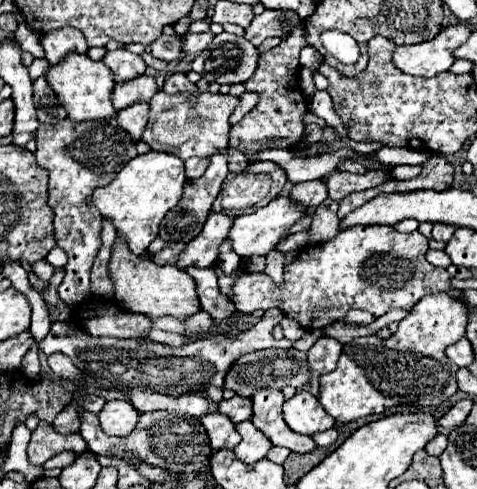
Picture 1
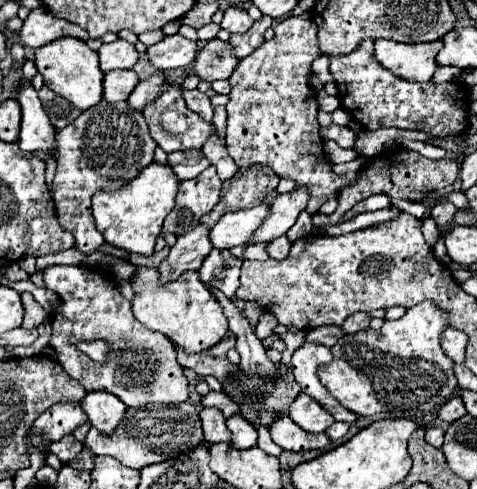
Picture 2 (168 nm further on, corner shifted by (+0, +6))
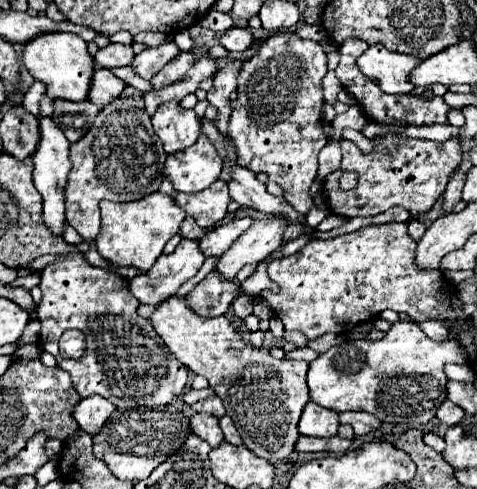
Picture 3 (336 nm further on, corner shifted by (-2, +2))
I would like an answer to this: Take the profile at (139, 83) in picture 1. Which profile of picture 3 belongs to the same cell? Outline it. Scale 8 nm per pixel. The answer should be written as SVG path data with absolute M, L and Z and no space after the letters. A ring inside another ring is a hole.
M98 69L98 71L94 71L94 77L92 77L92 85L90 85L90 91L88 91L88 101L104 107L104 105L112 103L116 97L120 97L124 87L126 87L124 81L118 79L112 71Z

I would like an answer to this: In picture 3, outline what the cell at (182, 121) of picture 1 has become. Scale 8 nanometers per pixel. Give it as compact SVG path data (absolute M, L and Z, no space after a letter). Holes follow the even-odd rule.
M176 101L160 105L152 117L152 125L166 153L188 149L200 137L200 119L192 109L180 107Z

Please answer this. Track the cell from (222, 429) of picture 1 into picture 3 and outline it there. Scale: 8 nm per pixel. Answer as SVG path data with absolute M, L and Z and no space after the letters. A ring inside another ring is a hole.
M194 413L194 415L190 417L190 427L192 427L192 431L194 431L200 439L204 439L210 447L218 447L218 445L224 441L224 437L222 437L222 433L220 433L218 419L212 417L212 415Z

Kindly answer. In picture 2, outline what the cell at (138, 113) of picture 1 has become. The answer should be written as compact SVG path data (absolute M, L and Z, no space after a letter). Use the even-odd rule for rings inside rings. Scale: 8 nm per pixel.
M152 75L150 79L140 81L126 101L130 105L130 109L142 111L146 105L150 105L158 97L162 83L164 83L164 77L160 77L160 75Z

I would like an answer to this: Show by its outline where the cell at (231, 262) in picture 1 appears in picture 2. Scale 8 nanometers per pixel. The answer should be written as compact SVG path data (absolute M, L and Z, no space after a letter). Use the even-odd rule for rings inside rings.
M212 249L198 269L198 275L206 285L220 289L226 297L232 297L240 285L240 267L242 259L234 257L228 249Z

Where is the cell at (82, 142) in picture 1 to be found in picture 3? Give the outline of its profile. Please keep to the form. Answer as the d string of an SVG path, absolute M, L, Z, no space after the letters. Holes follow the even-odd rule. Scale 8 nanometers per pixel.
M104 109L90 131L78 143L70 145L70 161L72 171L66 187L66 223L86 241L94 241L100 231L98 203L102 199L138 201L156 193L164 179L166 151L144 109Z

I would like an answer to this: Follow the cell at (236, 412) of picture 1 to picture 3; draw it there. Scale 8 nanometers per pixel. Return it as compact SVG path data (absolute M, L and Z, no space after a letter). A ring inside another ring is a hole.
M214 395L214 397L208 397L208 399L204 399L204 401L194 403L192 409L198 411L198 413L210 413L210 415L214 415L214 417L218 417L218 419L226 413L220 397L216 397L216 395Z

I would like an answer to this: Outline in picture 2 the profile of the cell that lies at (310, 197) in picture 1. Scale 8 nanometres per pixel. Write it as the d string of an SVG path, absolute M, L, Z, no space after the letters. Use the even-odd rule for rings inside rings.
M296 187L290 193L282 193L274 199L274 203L270 205L270 215L266 217L266 221L260 225L258 233L254 233L250 243L258 243L258 241L272 241L280 235L286 235L286 231L296 223L300 211L306 209L308 203L308 193L310 189L306 187Z

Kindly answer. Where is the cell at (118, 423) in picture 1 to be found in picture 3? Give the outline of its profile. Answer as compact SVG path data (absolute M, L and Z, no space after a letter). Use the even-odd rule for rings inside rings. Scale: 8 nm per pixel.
M92 395L92 397L82 399L82 401L74 407L72 417L76 419L78 427L80 427L84 433L96 435L96 433L102 429L104 421L112 415L114 409L116 409L116 407L114 407L108 399L104 399L104 397L100 397L100 395Z

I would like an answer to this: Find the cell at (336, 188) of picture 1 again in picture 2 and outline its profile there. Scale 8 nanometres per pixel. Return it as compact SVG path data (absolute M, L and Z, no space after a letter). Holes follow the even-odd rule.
M308 13L298 17L286 17L278 25L274 25L274 39L264 41L262 47L258 47L254 53L244 57L238 67L234 69L230 81L230 103L226 105L228 111L228 127L226 127L226 149L230 157L236 161L238 167L250 167L254 163L268 165L274 173L280 177L290 177L296 181L296 185L308 185L310 187L310 201L306 211L316 213L324 201L330 197L336 197L338 191L344 187L354 185L356 173L348 175L336 175L332 171L332 163L324 155L324 145L320 137L320 125L316 121L318 103L316 93L308 87L306 75L310 73L310 63L320 55L318 43L316 43L316 25Z

